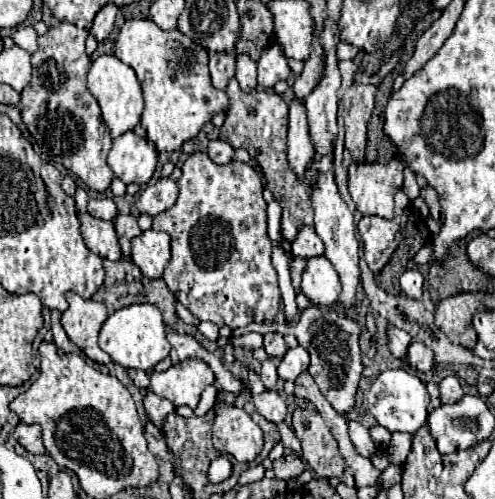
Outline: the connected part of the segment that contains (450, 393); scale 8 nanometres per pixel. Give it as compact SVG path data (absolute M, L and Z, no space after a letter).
M448 375L446 379L442 379L442 383L440 383L440 401L442 403L456 403L462 397L464 397L464 389L456 375Z

